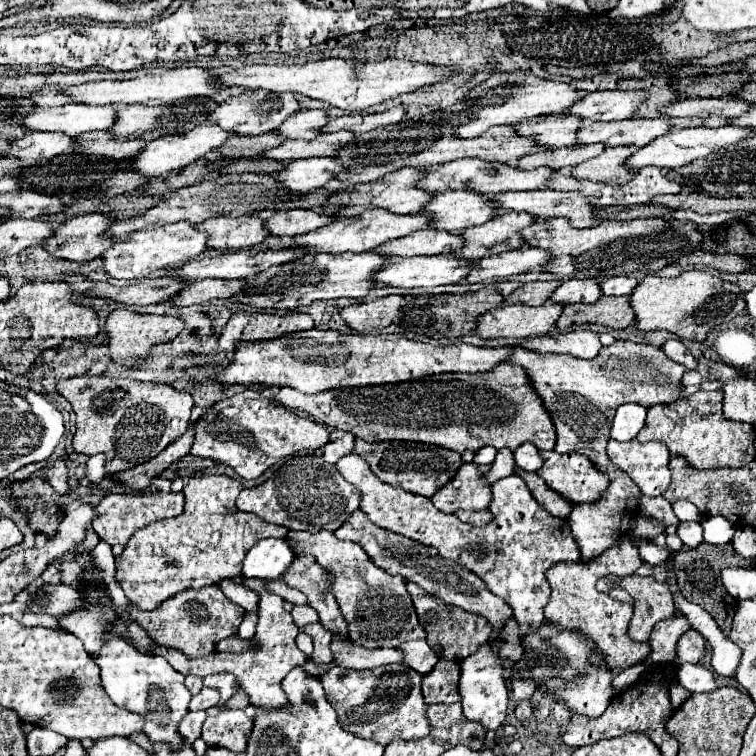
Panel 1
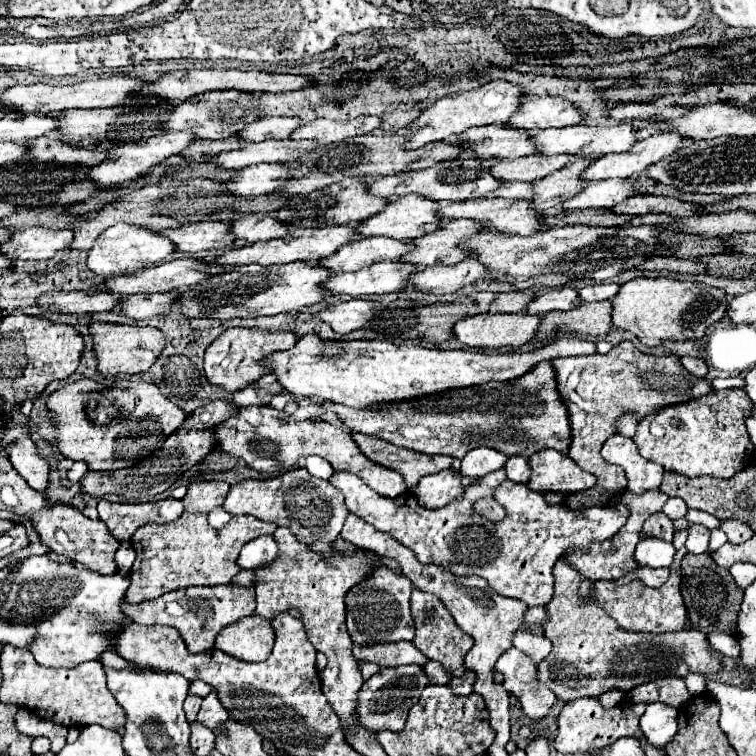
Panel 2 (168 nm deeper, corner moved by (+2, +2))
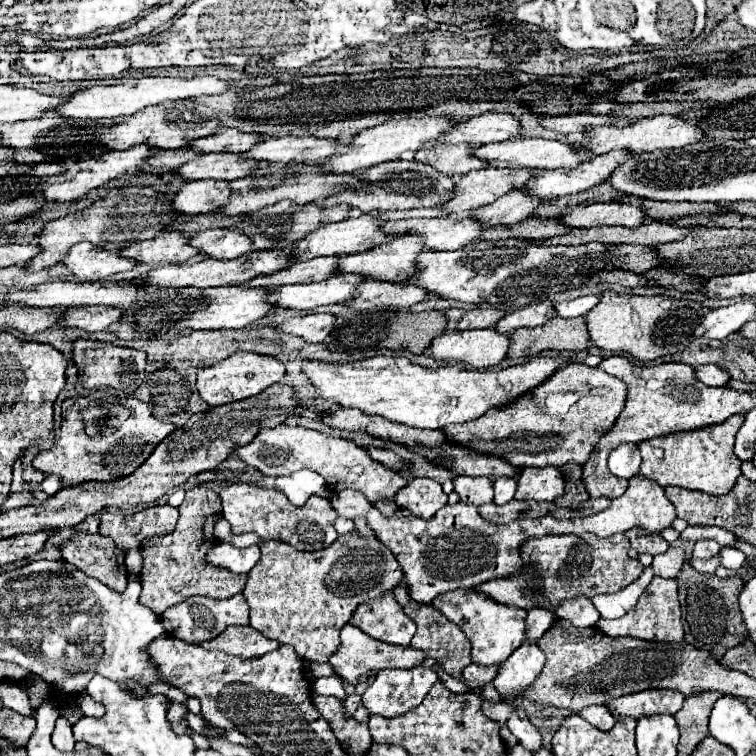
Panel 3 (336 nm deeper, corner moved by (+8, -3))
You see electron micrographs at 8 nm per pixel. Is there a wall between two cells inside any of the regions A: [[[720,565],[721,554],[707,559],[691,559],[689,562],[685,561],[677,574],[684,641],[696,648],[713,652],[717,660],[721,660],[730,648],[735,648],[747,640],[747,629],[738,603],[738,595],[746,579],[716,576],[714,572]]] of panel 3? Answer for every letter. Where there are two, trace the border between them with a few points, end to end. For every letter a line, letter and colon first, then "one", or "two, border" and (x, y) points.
A: two, border (689, 561), (697, 571), (713, 574)

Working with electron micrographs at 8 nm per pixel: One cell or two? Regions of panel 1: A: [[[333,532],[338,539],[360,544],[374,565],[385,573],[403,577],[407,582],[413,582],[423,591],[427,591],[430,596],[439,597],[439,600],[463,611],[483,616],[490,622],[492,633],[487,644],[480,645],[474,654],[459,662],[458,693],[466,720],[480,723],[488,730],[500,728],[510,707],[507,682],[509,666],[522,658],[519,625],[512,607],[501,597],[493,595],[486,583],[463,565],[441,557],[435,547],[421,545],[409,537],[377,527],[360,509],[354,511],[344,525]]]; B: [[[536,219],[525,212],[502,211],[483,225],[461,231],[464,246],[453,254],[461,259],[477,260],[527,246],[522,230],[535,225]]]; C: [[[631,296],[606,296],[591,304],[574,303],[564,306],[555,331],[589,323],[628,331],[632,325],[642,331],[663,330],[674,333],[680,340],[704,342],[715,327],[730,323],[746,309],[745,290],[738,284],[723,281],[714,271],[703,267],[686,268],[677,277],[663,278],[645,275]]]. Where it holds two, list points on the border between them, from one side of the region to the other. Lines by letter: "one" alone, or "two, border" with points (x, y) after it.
A: two, border (487, 644), (499, 657), (502, 665), (502, 674), (506, 678)
B: one
C: two, border (630, 296), (629, 301), (634, 313), (634, 324)

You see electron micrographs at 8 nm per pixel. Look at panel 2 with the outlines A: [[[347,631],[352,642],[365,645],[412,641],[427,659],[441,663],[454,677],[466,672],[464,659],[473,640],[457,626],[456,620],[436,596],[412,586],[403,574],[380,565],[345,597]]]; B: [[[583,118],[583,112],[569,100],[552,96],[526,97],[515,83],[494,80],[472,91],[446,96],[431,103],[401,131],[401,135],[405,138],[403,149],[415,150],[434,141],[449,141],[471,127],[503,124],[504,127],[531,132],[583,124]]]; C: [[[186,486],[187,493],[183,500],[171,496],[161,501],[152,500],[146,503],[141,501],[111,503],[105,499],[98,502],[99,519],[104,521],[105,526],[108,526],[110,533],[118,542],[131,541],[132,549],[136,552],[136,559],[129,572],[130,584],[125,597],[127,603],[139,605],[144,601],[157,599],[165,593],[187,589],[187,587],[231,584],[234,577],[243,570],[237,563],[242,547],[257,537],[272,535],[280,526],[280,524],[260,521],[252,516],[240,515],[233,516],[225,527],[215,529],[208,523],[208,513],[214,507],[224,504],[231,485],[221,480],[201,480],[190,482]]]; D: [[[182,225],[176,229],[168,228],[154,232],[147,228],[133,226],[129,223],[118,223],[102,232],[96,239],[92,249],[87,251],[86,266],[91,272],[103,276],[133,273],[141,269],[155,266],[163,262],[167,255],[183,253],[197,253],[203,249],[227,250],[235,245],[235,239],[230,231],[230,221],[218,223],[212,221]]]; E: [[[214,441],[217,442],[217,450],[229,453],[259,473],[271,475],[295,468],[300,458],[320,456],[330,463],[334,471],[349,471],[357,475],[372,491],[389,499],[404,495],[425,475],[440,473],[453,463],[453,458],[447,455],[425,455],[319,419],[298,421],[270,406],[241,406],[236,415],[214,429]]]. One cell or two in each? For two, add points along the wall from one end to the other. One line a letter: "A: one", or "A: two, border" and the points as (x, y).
A: two, border (413, 588), (409, 598), (409, 609), (414, 626), (414, 636), (411, 640)
B: two, border (525, 96), (519, 103), (518, 109), (504, 124)
C: two, border (183, 500), (183, 511), (175, 520), (166, 523), (146, 523), (133, 533), (131, 540)
D: two, border (158, 234), (165, 236), (174, 244), (174, 251), (176, 253)
E: two, border (351, 431), (351, 438), (360, 450), (372, 461), (389, 469), (397, 470), (408, 488)

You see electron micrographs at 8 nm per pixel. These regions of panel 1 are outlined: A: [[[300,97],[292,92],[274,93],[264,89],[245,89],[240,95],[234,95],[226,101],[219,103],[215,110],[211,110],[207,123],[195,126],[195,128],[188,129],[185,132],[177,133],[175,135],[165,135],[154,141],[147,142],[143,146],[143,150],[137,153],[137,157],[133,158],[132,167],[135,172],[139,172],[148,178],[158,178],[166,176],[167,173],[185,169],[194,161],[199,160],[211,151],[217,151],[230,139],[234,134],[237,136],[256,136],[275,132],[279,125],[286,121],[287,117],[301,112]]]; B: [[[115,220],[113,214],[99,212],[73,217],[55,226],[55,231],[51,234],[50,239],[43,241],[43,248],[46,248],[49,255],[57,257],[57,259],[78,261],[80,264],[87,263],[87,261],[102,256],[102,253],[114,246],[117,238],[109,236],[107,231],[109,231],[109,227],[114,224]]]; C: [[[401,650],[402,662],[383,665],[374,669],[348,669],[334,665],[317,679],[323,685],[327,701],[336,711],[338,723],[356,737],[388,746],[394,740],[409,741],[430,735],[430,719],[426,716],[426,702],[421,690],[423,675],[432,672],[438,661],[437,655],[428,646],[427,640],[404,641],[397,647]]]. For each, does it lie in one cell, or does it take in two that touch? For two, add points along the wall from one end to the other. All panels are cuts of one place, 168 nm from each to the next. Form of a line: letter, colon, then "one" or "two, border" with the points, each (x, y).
A: two, border (208, 121), (213, 121), (226, 131), (235, 133)
B: one
C: two, border (402, 662), (412, 668), (422, 676)

